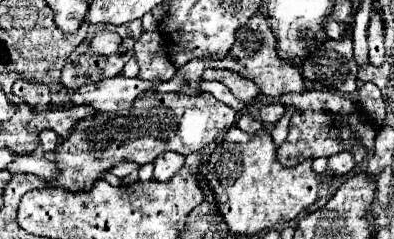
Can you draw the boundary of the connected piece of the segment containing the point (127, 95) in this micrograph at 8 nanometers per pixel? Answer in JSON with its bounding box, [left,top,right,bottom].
[73,76,153,116]

